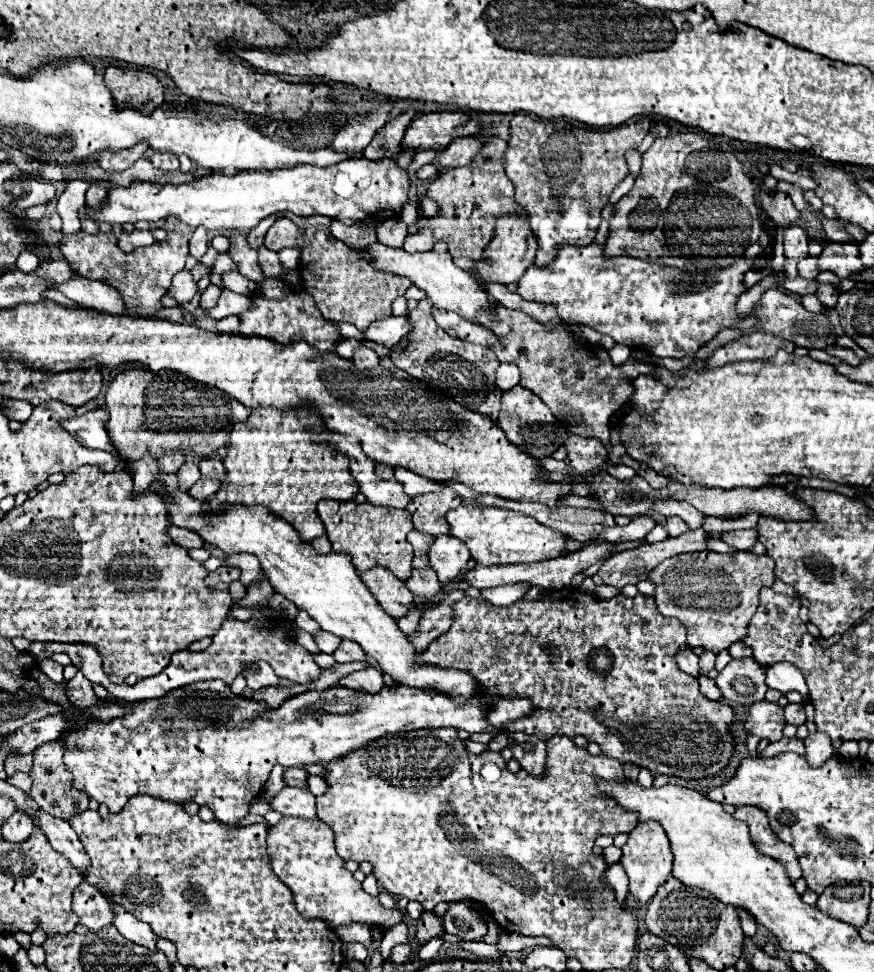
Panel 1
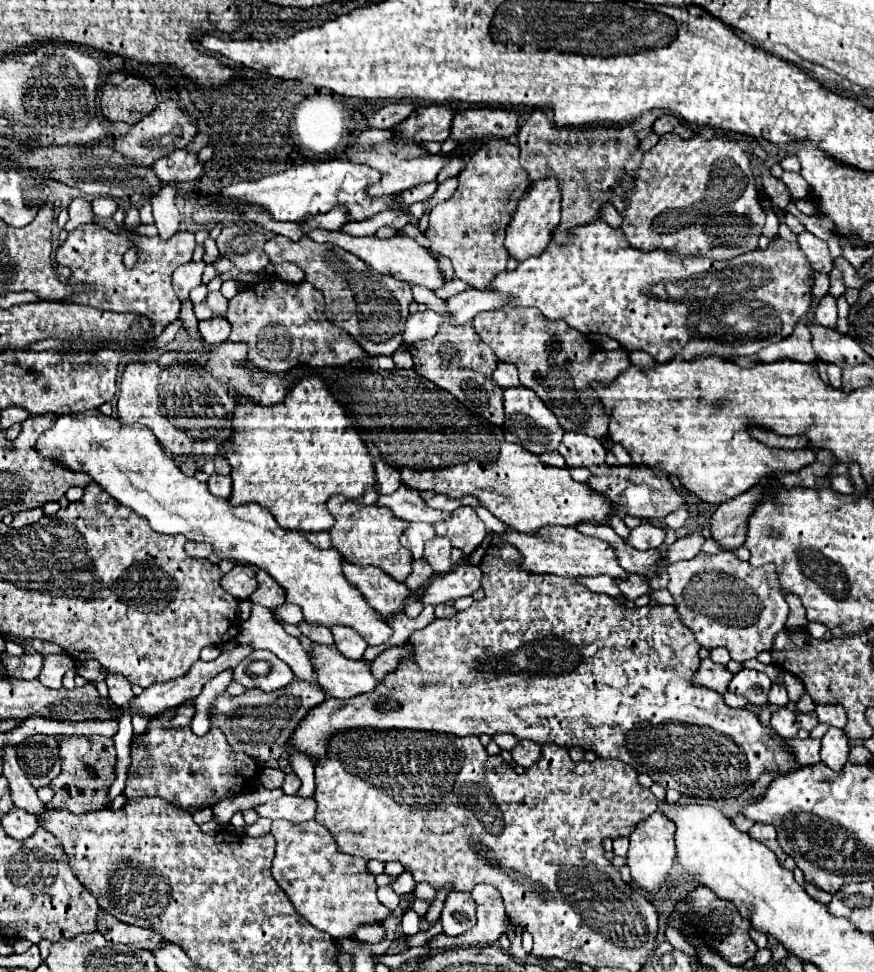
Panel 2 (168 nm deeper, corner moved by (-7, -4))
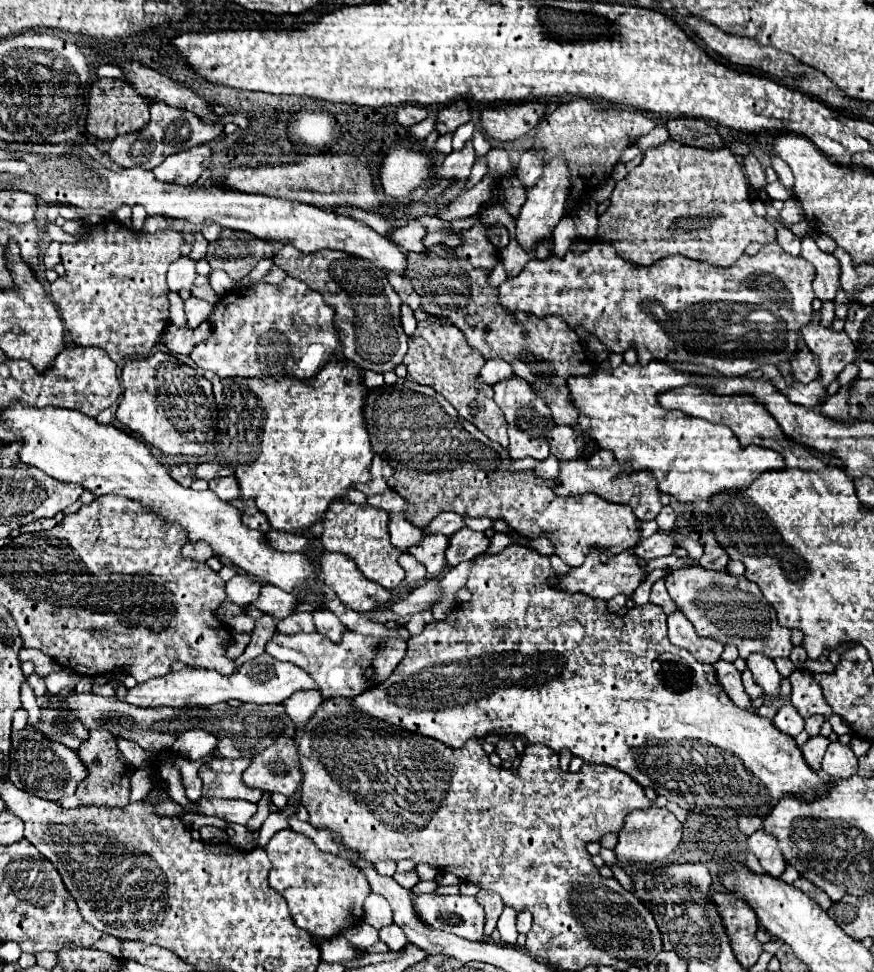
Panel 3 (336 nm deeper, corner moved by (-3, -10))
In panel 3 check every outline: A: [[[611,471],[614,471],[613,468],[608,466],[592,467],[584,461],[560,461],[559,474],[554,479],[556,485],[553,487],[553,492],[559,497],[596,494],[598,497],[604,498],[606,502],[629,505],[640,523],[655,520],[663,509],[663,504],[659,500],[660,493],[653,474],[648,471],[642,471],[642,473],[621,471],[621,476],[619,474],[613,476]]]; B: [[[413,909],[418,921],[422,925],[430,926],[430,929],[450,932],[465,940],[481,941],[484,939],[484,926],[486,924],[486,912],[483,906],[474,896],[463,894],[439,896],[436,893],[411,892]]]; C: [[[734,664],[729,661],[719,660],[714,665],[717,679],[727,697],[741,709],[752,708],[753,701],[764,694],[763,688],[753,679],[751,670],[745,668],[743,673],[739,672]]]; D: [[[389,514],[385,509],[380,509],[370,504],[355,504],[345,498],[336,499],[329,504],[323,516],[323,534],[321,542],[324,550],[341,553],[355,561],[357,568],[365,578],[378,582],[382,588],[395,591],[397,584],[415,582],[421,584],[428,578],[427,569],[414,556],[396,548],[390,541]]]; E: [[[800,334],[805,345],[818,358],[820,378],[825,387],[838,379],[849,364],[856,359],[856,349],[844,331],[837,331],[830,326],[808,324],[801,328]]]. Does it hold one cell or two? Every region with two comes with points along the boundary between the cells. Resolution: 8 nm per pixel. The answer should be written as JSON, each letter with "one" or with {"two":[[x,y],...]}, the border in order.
{"A":"one","B":"one","C":{"two":[[742,673],[741,682],[743,688],[753,700]]},"D":{"two":[[402,552],[397,560],[404,572],[403,583]]},"E":"one"}

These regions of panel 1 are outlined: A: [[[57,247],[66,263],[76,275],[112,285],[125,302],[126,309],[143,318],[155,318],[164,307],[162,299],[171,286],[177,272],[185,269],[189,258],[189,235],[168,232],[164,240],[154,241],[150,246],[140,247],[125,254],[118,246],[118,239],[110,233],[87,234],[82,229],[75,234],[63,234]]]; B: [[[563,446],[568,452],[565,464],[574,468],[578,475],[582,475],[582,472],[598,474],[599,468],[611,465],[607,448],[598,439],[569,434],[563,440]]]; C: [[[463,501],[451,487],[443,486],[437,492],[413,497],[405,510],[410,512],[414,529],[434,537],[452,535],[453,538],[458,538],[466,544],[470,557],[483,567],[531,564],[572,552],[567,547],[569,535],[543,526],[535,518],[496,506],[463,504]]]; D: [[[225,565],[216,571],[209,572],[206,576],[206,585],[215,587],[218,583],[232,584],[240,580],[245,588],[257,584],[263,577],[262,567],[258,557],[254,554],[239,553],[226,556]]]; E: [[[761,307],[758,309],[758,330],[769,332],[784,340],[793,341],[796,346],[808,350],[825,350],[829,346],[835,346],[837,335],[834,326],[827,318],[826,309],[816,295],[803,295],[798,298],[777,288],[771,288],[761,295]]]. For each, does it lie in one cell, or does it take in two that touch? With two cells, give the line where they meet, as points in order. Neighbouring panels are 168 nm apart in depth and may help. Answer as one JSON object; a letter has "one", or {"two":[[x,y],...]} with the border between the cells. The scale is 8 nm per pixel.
{"A":"one","B":"one","C":{"two":[[463,504],[450,509],[445,514],[451,534]]},"D":{"two":[[225,565],[234,565],[240,572],[239,579]]},"E":{"two":[[800,298],[800,302],[808,310],[825,312]]}}

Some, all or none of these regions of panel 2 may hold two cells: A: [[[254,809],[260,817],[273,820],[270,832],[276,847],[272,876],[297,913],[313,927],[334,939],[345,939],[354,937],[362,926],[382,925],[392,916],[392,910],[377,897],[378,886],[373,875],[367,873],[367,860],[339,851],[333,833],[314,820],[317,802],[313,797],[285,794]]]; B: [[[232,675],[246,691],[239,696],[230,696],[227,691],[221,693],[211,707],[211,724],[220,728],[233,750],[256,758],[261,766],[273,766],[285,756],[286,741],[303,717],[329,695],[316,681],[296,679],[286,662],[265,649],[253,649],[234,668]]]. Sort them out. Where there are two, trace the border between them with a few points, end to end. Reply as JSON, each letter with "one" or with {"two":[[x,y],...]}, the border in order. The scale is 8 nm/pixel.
{"A":{"two":[[313,820],[309,819],[295,823],[280,818],[273,821]]},"B":{"two":[[295,679],[282,687],[270,691],[258,688],[246,689]]}}

